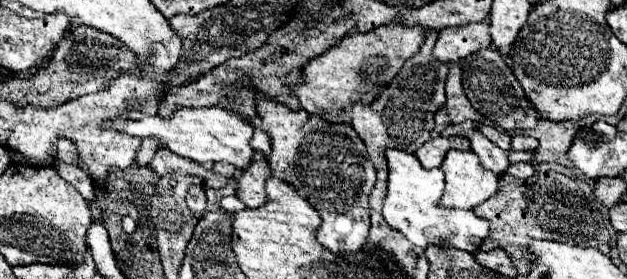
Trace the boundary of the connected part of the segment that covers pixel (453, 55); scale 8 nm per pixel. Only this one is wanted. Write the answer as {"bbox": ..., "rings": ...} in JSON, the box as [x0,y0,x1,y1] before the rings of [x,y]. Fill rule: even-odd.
{"bbox":[434,21,492,63],"rings":[[[488,21],[462,25],[462,27],[446,27],[438,33],[438,41],[434,45],[434,61],[454,63],[466,55],[472,55],[478,49],[490,47],[492,37],[488,33]]]}

